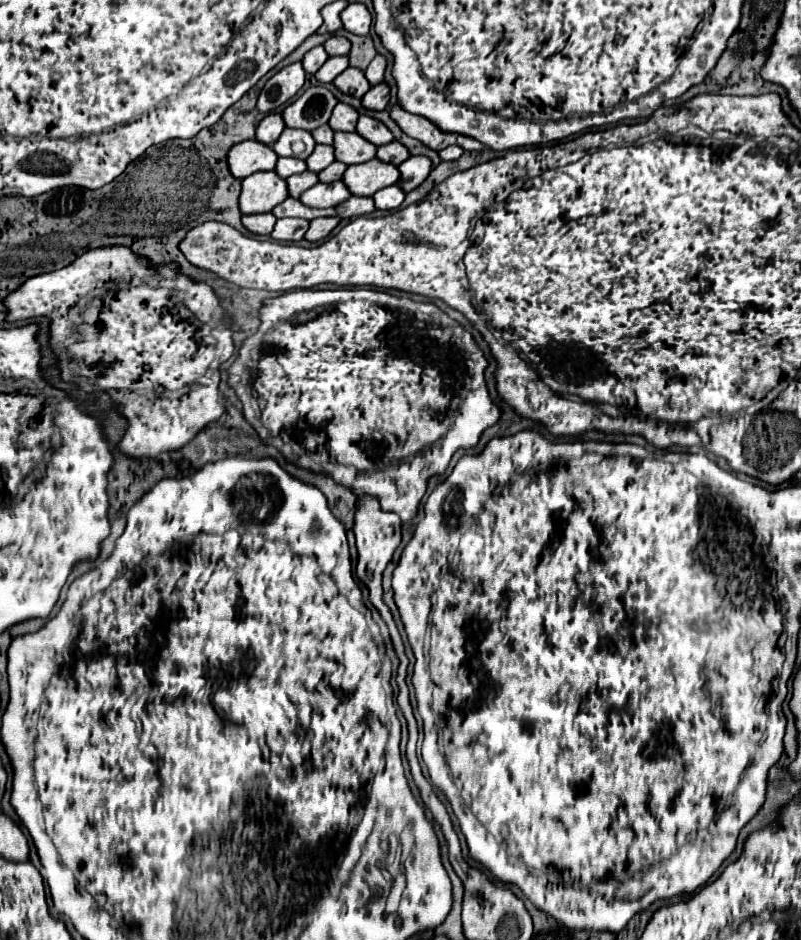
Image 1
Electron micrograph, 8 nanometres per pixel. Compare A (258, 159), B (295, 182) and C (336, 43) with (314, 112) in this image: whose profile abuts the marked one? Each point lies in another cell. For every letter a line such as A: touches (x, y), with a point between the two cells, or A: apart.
A: apart
B: apart
C: apart

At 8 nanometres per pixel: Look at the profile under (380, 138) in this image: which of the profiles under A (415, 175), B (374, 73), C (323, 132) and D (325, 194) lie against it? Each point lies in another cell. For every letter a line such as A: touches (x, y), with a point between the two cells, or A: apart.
A: apart
B: apart
C: apart
D: apart

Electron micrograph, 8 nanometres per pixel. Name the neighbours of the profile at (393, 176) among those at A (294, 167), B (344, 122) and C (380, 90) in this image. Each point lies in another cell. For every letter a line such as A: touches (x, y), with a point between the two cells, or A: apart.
A: apart
B: apart
C: apart

